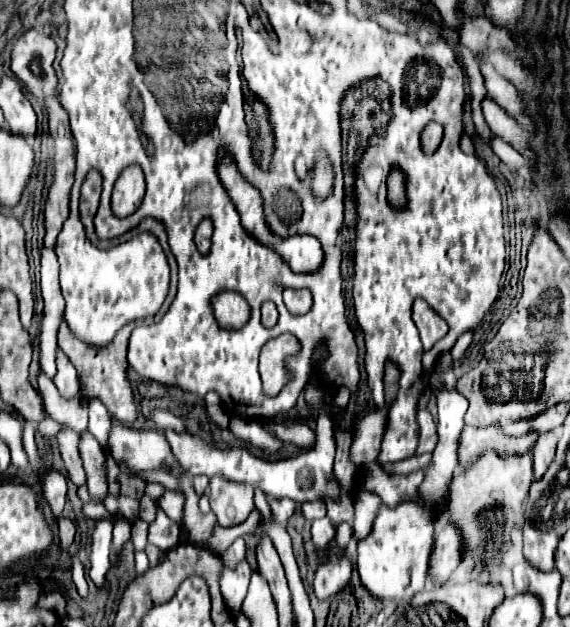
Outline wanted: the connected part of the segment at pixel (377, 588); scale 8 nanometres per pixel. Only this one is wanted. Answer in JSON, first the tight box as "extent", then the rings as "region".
{"extent":[357,442,459,604],"region":[[[437,442],[433,450],[433,460],[425,472],[425,480],[419,486],[419,496],[413,500],[403,500],[397,508],[381,504],[375,516],[373,530],[367,540],[357,544],[357,570],[363,586],[377,598],[385,602],[403,604],[413,598],[425,584],[429,570],[429,558],[435,544],[435,524],[439,512],[445,510],[449,498],[449,484],[455,468],[459,466],[459,442]]]}

